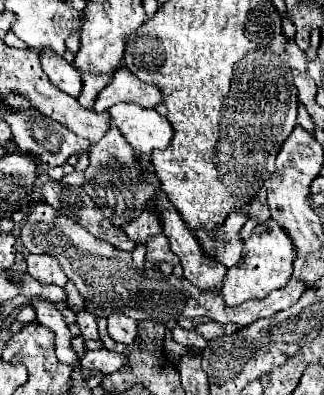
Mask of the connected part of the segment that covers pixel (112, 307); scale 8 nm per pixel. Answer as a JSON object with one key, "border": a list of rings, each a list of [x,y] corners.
{"border":[[[41,202],[33,208],[27,218],[27,224],[21,228],[21,240],[25,252],[31,254],[51,254],[59,260],[59,266],[67,274],[67,278],[75,284],[75,288],[85,298],[85,310],[91,310],[97,318],[107,318],[107,314],[123,312],[135,320],[155,320],[169,322],[179,318],[199,318],[207,316],[209,320],[229,324],[235,322],[239,326],[247,326],[259,318],[269,318],[279,310],[293,306],[299,296],[307,290],[305,282],[291,278],[285,288],[271,292],[267,298],[243,302],[237,308],[227,308],[221,294],[207,294],[197,286],[191,286],[187,278],[171,274],[169,278],[161,274],[159,268],[135,268],[129,252],[121,252],[91,236],[91,232],[83,230],[83,226],[75,226],[73,220],[59,214],[53,206]]]}

